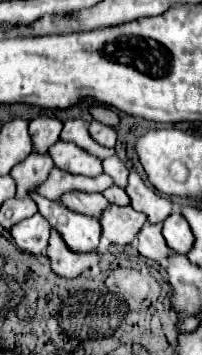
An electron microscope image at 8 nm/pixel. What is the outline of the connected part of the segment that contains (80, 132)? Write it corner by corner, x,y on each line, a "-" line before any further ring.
77,118
77,120
67,120
67,122
63,124
61,140
77,144
79,148
83,148
85,152
97,156
99,160
105,160
105,158
109,158
109,156
115,154
113,148
105,148
105,146
97,144
97,142
89,136
89,132
87,132
87,122
83,122
81,118

